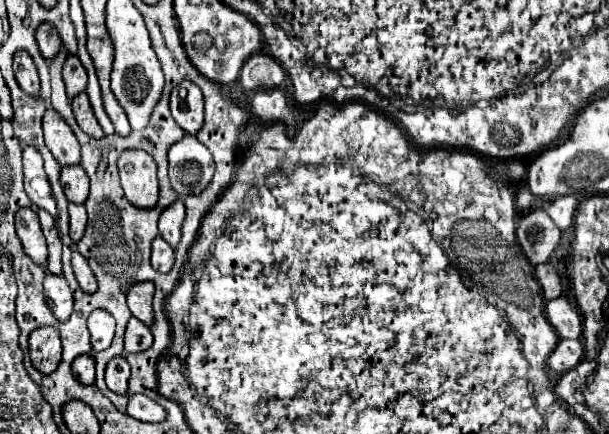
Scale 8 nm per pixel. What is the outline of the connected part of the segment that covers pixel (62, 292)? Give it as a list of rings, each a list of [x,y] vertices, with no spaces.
[[[47,275],[45,277],[45,299],[53,305],[53,315],[59,321],[67,321],[73,313],[73,295],[69,291],[69,285],[59,275]]]

